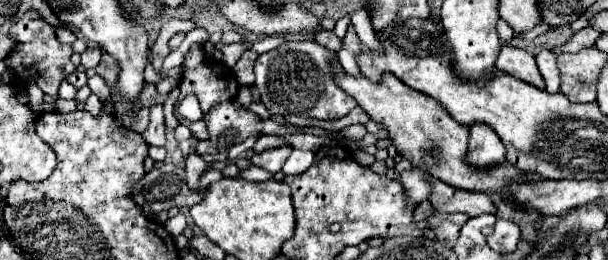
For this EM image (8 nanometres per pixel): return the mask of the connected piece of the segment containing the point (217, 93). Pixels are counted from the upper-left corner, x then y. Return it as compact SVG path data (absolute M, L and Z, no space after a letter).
M193 44L193 46L191 46L191 50L187 52L187 56L185 56L185 60L183 60L181 66L183 66L183 76L181 76L181 80L179 80L179 90L181 90L179 102L181 102L187 94L195 94L197 100L199 100L199 104L201 104L203 114L207 114L213 106L237 98L239 82L237 82L233 70L227 68L225 64L221 64L221 62L211 60L211 58L203 52L203 46L201 46L201 44Z

